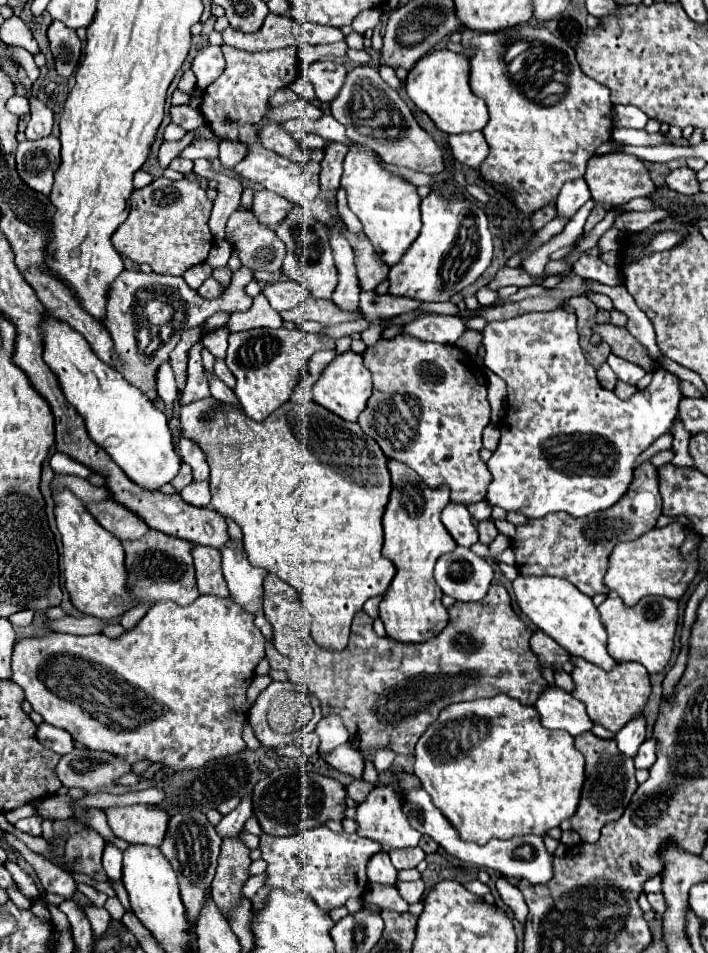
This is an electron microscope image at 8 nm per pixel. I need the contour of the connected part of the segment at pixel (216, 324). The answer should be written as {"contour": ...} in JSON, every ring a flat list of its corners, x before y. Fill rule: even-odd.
{"contour":[[224,312,213,315,206,321,203,334,207,334,212,330,226,326,229,318,230,314,228,315,228,313]]}

